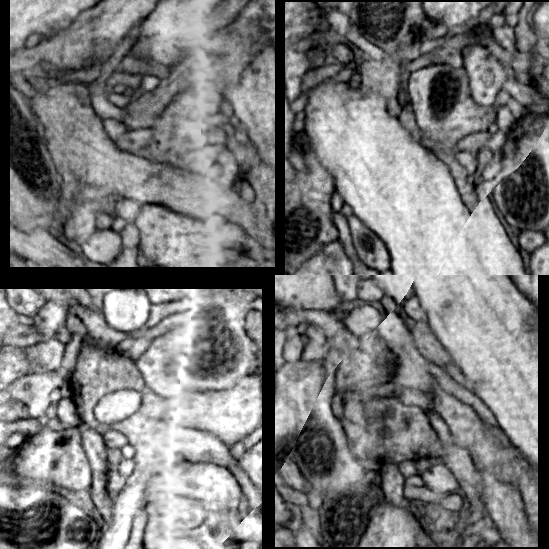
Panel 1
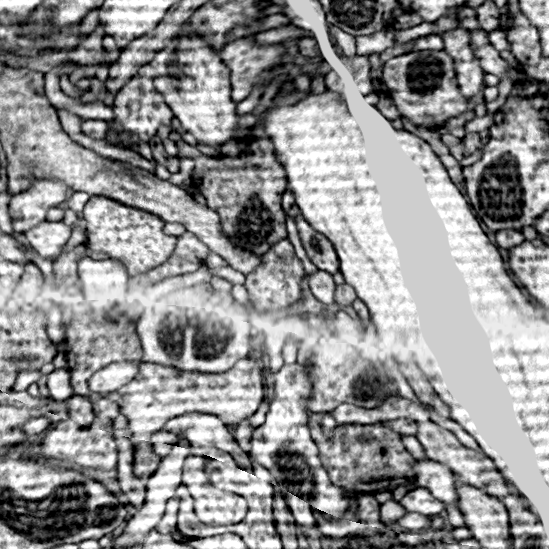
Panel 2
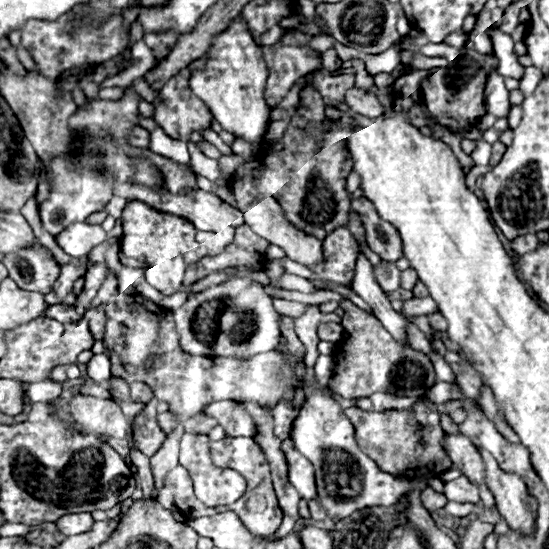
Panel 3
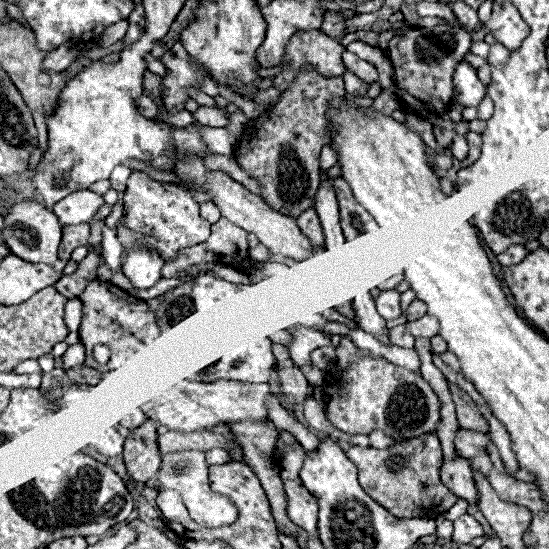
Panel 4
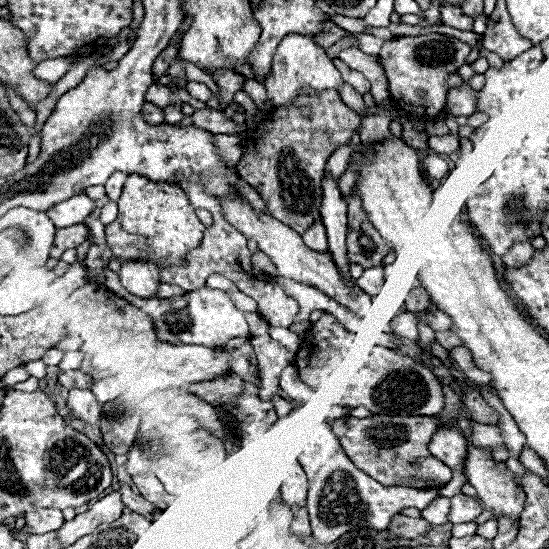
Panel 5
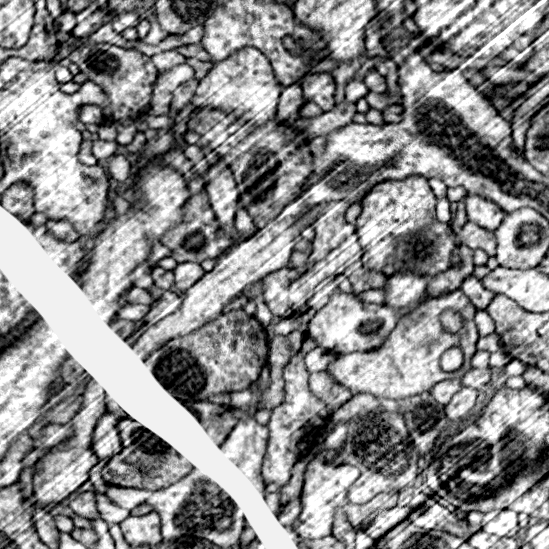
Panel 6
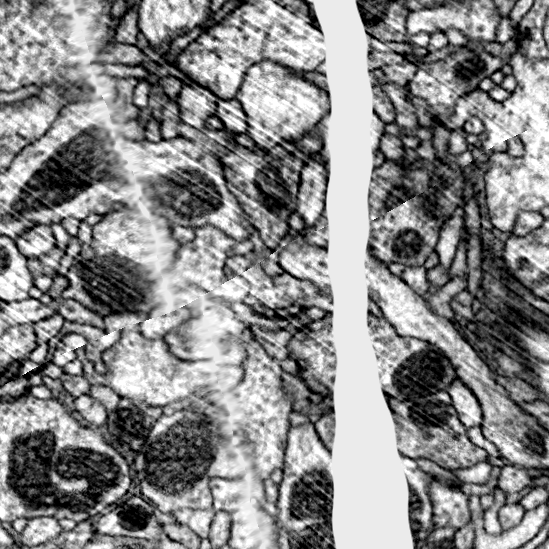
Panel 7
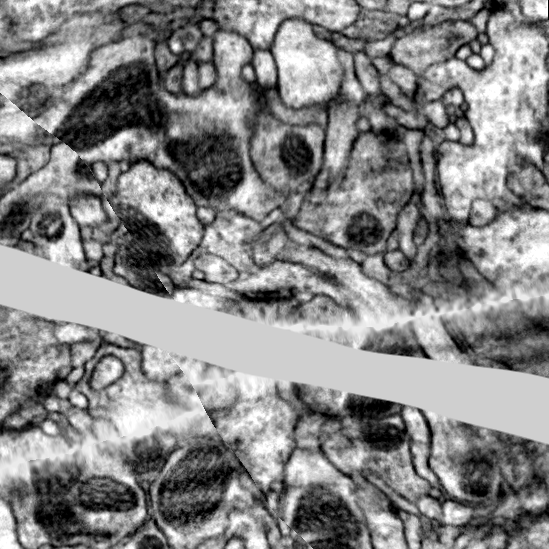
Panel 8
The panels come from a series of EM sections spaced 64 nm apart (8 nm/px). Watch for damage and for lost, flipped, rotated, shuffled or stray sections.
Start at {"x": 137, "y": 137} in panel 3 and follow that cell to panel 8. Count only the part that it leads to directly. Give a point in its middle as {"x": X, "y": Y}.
{"x": 175, "y": 78}

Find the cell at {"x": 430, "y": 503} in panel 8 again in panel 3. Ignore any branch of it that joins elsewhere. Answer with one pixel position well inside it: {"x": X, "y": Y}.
{"x": 346, "y": 480}

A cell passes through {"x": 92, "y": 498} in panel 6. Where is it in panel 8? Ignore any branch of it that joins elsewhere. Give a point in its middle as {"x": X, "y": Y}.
{"x": 453, "y": 514}

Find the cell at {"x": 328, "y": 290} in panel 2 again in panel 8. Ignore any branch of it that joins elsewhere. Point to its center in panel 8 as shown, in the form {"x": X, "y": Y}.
{"x": 374, "y": 267}

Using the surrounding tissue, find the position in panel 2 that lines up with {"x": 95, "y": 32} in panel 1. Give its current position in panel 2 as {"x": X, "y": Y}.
{"x": 53, "y": 21}

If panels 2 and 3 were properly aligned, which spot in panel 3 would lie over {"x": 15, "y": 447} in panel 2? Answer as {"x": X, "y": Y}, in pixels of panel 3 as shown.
{"x": 29, "y": 417}

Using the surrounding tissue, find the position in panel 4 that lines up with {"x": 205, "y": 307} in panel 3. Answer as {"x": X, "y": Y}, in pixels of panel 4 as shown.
{"x": 180, "y": 296}

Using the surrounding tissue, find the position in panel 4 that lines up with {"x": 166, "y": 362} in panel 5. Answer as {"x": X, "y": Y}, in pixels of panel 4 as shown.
{"x": 195, "y": 395}

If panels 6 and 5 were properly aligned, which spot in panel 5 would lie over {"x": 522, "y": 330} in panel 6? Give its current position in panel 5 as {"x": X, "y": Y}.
{"x": 28, "y": 331}

